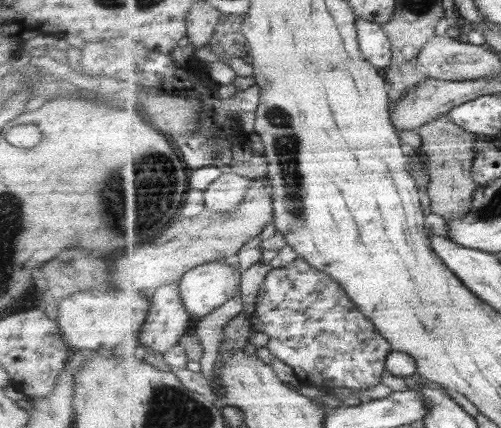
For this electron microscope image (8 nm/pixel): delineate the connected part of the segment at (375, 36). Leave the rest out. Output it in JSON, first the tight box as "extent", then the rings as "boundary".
{"extent":[358,18,393,69],"boundary":[[[359,18],[358,40],[363,56],[378,69],[390,67],[393,63],[393,44],[385,29],[378,23]]]}

